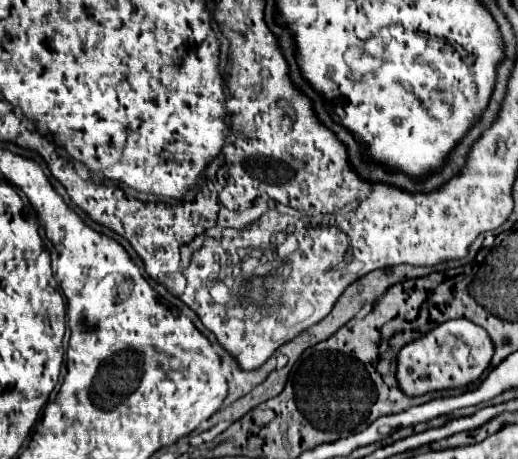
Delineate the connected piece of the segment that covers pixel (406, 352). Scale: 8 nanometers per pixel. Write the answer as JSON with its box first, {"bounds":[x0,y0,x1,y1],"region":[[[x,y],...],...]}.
{"bounds":[396,319,492,395],"region":[[[452,319],[438,325],[434,331],[426,333],[422,339],[416,339],[402,347],[398,353],[396,377],[400,389],[408,395],[424,395],[428,391],[440,389],[458,389],[476,381],[492,359],[492,341],[480,325],[468,319]]]}

